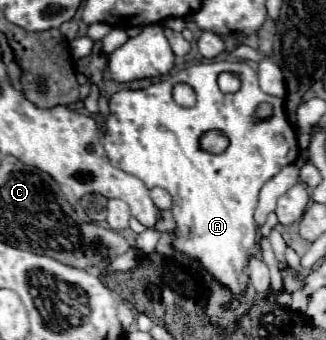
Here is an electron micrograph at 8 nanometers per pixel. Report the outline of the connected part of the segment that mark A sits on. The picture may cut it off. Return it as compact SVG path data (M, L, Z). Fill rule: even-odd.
M231 62L195 64L195 66L189 66L189 68L183 68L183 70L179 70L179 72L171 74L171 76L163 78L161 82L155 82L155 84L151 84L151 86L143 88L143 90L121 90L121 92L113 94L113 96L111 96L111 100L109 100L109 116L107 116L107 120L105 120L103 148L105 148L105 152L107 152L109 160L111 160L111 164L113 164L115 168L119 168L119 170L127 172L127 174L137 176L139 180L143 180L143 182L145 182L145 186L161 186L161 188L165 188L165 190L173 196L173 216L175 216L175 220L177 220L177 240L175 240L177 250L181 250L181 252L185 252L187 256L193 256L195 260L199 260L199 262L205 266L205 270L207 270L207 272L211 272L211 274L215 276L215 280L217 280L219 284L225 284L225 286L227 286L227 288L231 288L231 292L233 292L233 294L237 294L237 296L239 296L239 294L243 292L243 288L245 288L245 280L247 280L247 260L249 260L249 256L251 256L253 252L257 252L257 250L259 250L259 248L257 248L259 232L257 232L257 226L255 226L255 220L253 220L253 212L255 212L255 208L257 208L259 188L261 188L267 180L271 180L271 178L273 178L273 176L275 176L275 174L277 174L283 166L293 164L293 162L299 158L297 134L295 134L293 126L289 124L289 120L287 120L287 116L285 116L285 108L283 108L283 106L285 106L285 100L283 100L283 98L269 96L269 94L265 94L265 92L259 88L259 84L257 84L257 72L255 72L249 64L245 64L245 62L237 62L237 64L231 64ZM221 72L233 72L233 74L237 74L237 76L241 78L241 88L239 88L235 94L223 94L223 92L219 90L219 86L217 86L217 76L219 76ZM181 82L183 82L183 84L189 84L189 86L195 90L197 102L195 102L195 106L191 106L191 108L179 106L179 104L173 100L173 86L175 86L175 84L181 84ZM259 102L269 102L269 104L273 104L275 114L273 114L273 118L271 118L271 120L265 120L265 122L253 124L253 122L251 122L251 116L255 114L255 110L257 110ZM211 128L219 128L219 130L225 134L225 138L229 140L229 146L225 148L225 152L223 152L223 154L217 154L217 156L215 156L215 154L209 154L209 152L201 150L201 146L199 146L199 138L201 138L207 130L211 130Z

